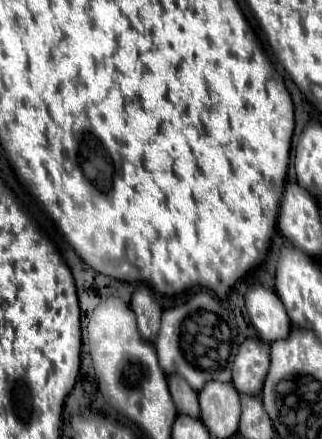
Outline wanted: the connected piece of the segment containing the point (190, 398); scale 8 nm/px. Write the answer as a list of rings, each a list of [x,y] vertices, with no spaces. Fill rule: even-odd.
[[[179,374],[169,376],[169,390],[171,390],[171,396],[175,400],[179,414],[199,416],[197,392],[191,390],[191,386],[187,386],[187,382],[183,382],[183,378],[179,378]]]

